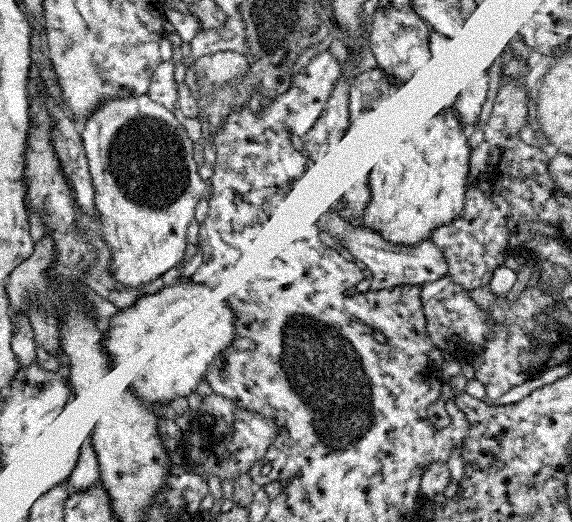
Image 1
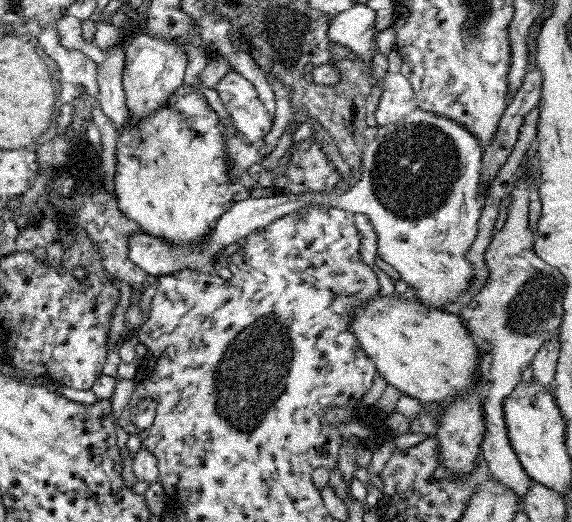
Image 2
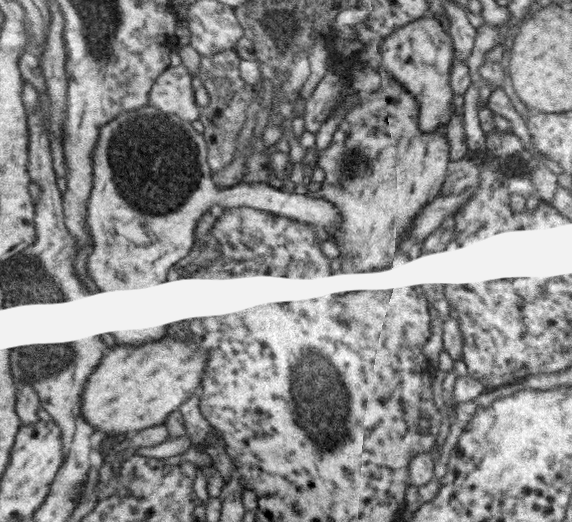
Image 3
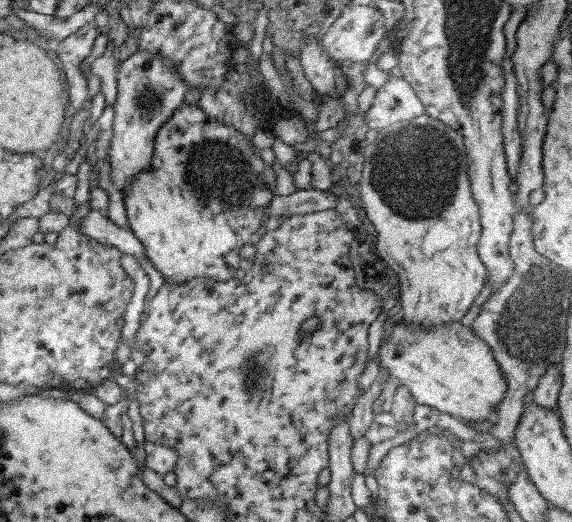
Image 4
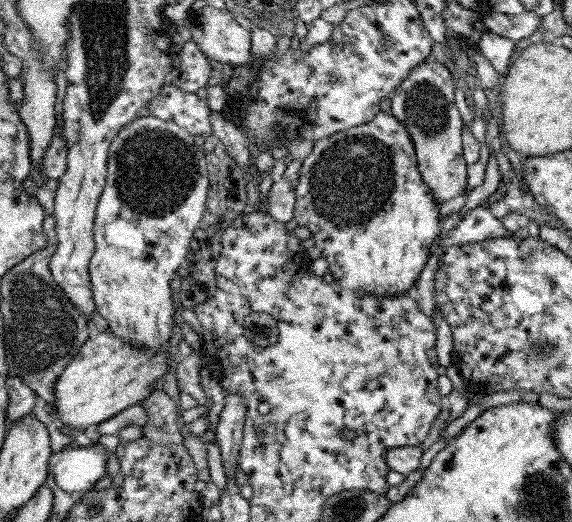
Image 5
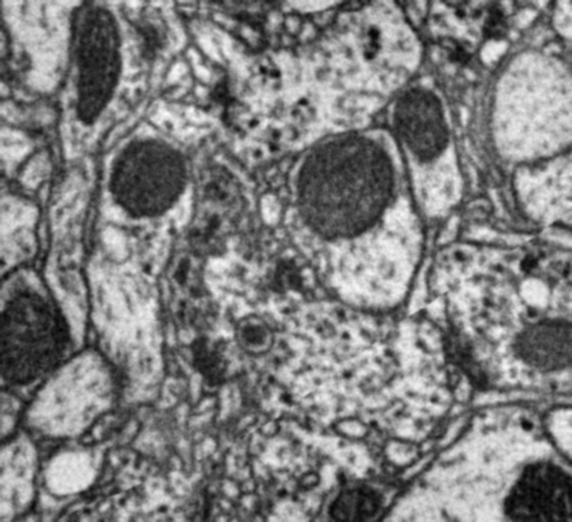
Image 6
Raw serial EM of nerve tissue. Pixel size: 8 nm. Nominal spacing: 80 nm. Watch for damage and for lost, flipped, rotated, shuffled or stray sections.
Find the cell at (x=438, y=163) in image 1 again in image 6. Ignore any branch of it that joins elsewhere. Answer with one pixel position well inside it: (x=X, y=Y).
(x=351, y=212)

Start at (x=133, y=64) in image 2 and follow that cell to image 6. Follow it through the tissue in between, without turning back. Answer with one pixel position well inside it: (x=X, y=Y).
(x=422, y=117)

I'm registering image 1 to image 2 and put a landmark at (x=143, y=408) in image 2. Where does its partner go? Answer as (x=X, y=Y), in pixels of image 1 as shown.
(x=434, y=414)

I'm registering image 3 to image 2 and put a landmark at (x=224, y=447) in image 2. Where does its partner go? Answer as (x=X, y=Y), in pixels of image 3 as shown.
(x=350, y=483)

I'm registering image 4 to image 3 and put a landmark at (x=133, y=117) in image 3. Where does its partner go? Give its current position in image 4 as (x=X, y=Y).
(x=436, y=126)

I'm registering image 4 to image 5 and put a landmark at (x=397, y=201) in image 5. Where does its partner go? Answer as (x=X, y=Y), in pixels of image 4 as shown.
(x=174, y=201)

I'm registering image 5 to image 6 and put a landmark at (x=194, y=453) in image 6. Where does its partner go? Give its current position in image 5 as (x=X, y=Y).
(x=201, y=448)

